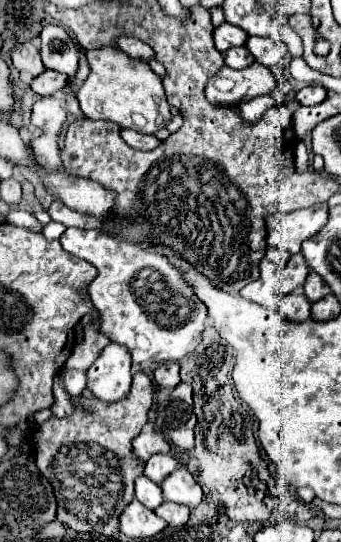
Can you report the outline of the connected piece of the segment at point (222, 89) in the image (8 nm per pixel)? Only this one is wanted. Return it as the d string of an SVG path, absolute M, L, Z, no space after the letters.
M252 63L244 69L222 67L206 85L206 97L216 105L240 105L258 95L266 95L276 87L276 79L268 67Z

